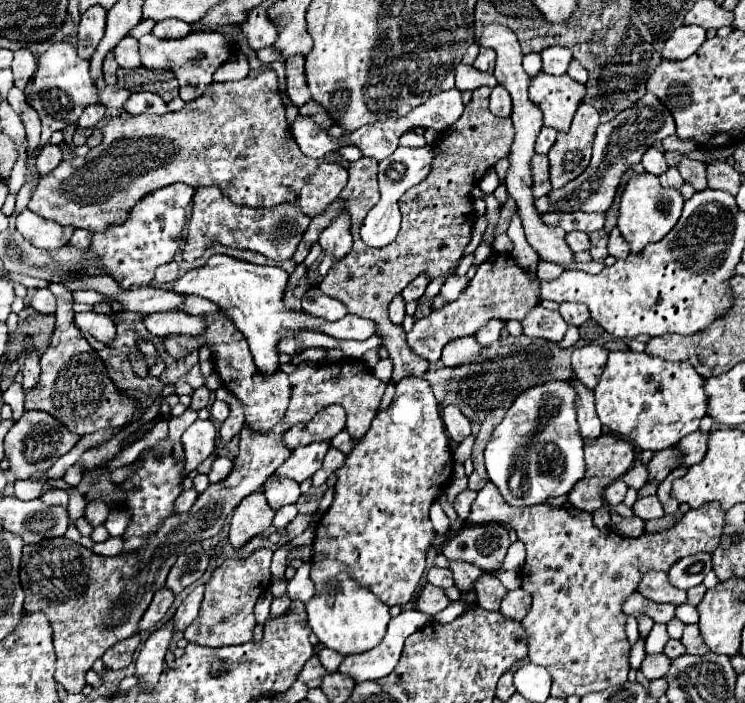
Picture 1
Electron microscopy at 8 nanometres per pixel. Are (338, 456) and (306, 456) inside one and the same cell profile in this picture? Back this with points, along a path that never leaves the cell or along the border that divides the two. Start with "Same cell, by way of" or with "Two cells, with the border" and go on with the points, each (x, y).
Two cells, with the border (311, 478), (322, 466), (324, 457), (331, 446)

